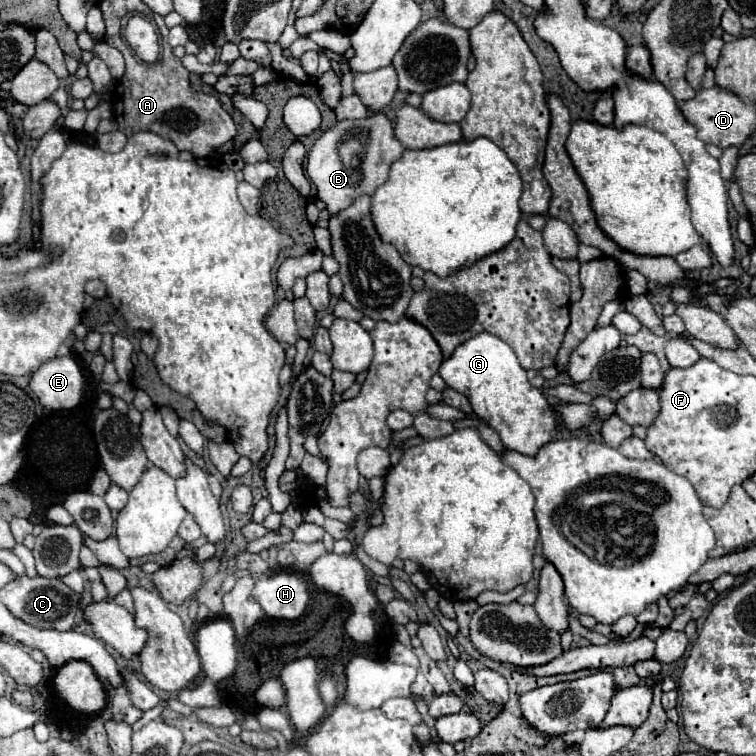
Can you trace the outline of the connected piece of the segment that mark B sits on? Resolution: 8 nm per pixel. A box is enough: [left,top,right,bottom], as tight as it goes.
[306,113,404,215]

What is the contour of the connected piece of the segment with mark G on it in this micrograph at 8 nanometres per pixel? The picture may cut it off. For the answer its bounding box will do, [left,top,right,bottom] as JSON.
[438,333,558,457]

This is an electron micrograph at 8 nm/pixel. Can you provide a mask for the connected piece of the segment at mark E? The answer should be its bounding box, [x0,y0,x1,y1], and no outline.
[30,357,84,409]

